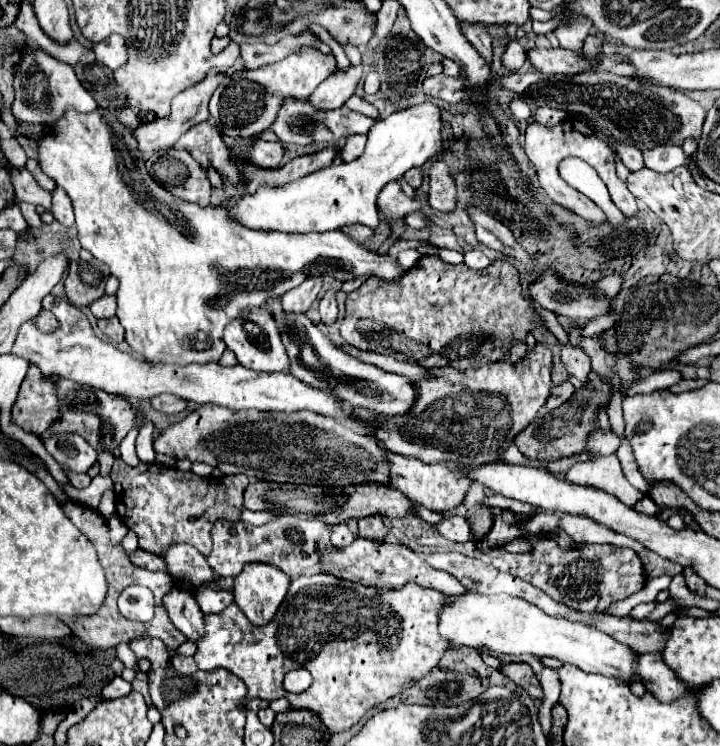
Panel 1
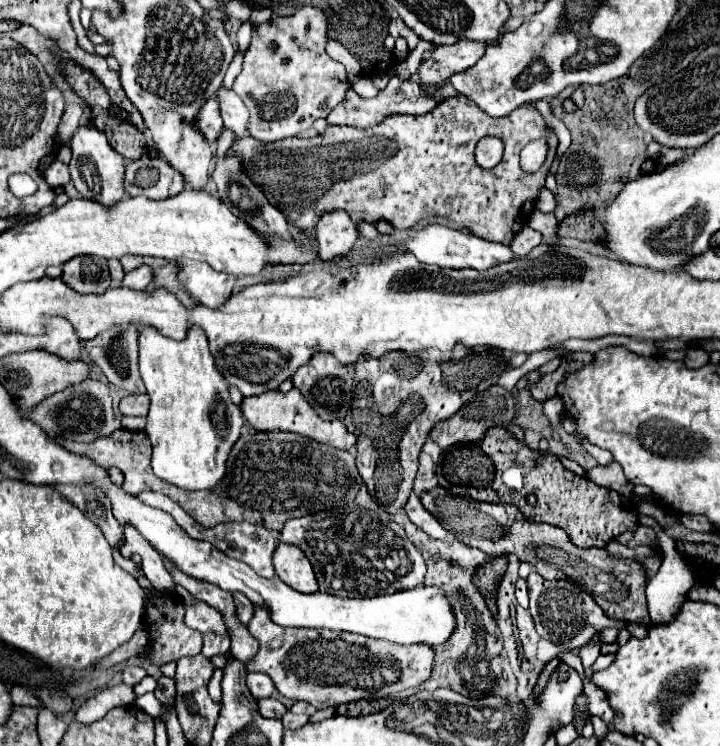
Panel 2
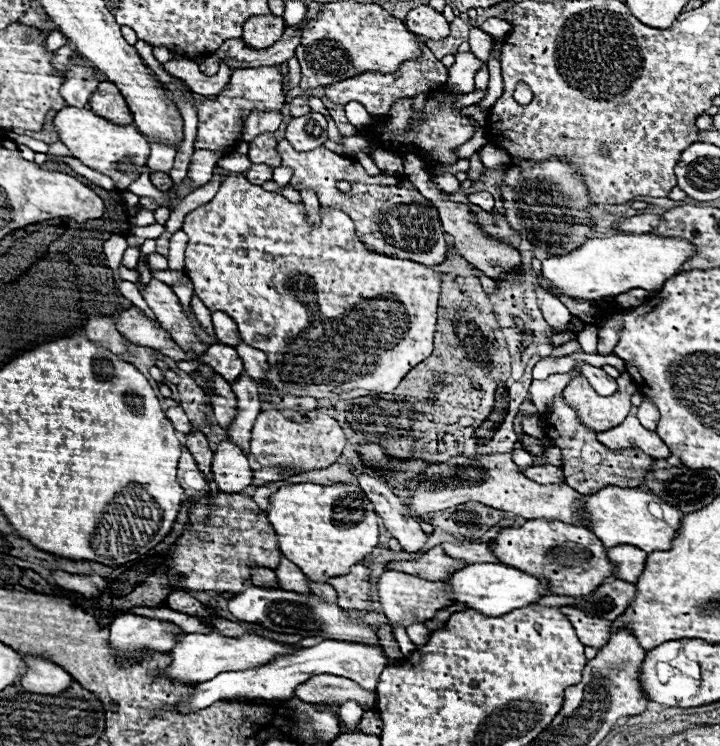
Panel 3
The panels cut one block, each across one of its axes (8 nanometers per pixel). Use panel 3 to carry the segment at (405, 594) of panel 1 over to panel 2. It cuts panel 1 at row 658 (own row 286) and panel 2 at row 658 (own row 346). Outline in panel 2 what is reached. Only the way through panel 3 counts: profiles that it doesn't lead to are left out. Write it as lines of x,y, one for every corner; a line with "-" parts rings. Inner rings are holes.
256,608
248,630
260,642
260,652
248,664
248,672
268,674
282,696
310,702
316,708
348,704
362,698
390,698
406,688
420,686
432,670
434,652
426,644
398,646
350,632
282,628
272,624
268,612
262,608

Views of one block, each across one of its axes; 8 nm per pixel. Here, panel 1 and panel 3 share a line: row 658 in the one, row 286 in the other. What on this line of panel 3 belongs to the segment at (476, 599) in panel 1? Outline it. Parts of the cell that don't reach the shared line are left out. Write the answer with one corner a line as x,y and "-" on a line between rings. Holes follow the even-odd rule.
614,234
590,238
578,250
542,262
542,276
554,282
570,298
612,298
632,288
656,292
666,280
676,276
688,258
696,256
696,246
684,238
660,238
656,234

